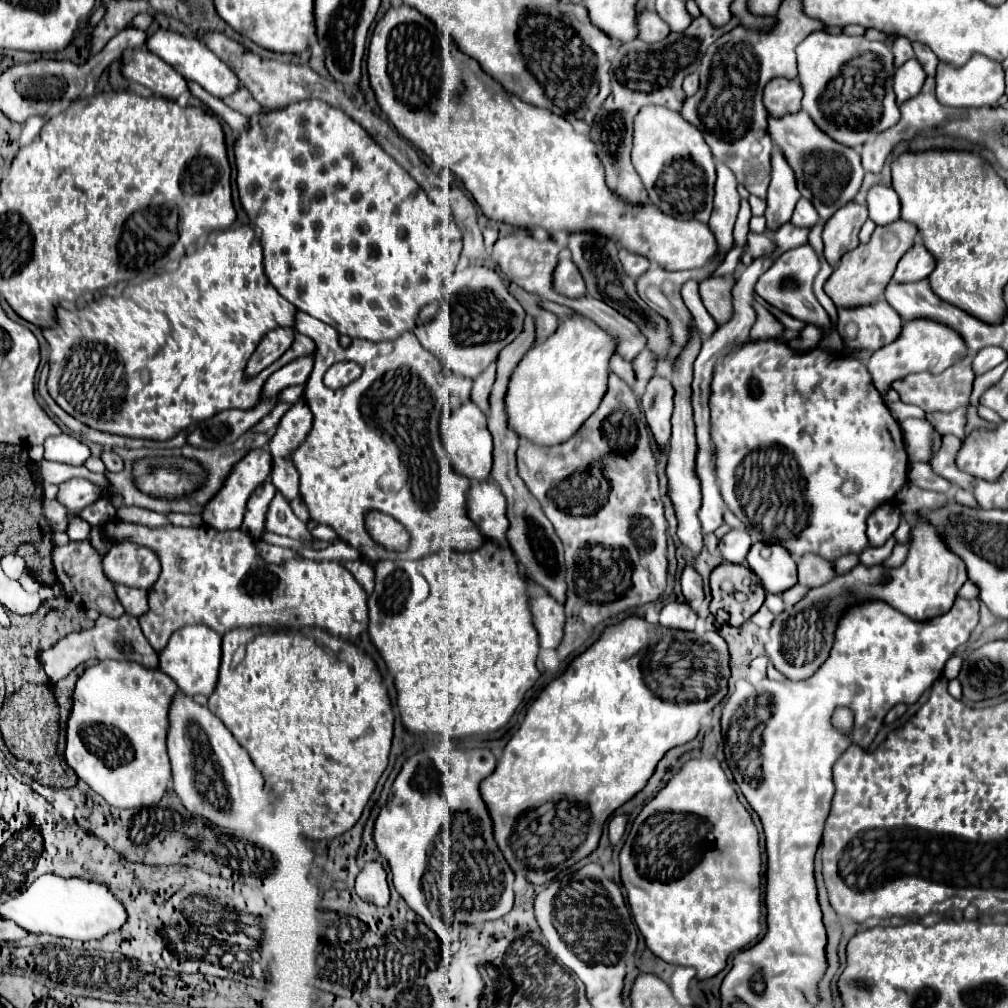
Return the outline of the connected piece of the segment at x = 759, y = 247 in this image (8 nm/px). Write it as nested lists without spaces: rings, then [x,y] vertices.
[[[748,234],[748,252],[752,254],[752,258],[762,258],[762,256],[770,256],[774,254],[776,244],[772,242],[772,238],[768,234]]]

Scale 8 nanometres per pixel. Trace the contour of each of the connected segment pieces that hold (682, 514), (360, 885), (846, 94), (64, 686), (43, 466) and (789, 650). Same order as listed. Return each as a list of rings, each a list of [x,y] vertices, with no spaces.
[[[692,328],[692,338],[684,346],[682,354],[676,358],[676,364],[672,368],[672,384],[674,384],[674,416],[672,416],[672,438],[670,438],[670,452],[668,452],[668,468],[666,476],[670,480],[670,500],[676,508],[678,518],[678,538],[682,544],[690,548],[690,556],[696,556],[702,550],[702,530],[698,520],[700,510],[700,482],[694,472],[694,460],[696,460],[696,436],[694,436],[694,422],[692,422],[692,406],[690,406],[690,382],[692,382],[692,362],[696,360],[696,354],[700,352],[700,336],[696,328]]]
[[[368,862],[356,878],[356,894],[370,904],[386,906],[390,902],[390,890],[386,872],[380,862]]]
[[[822,30],[812,32],[798,46],[798,80],[804,88],[802,108],[820,130],[832,140],[860,150],[864,142],[888,130],[900,120],[900,110],[892,90],[894,56],[890,46],[870,42],[862,36],[832,36]]]
[[[72,672],[68,678],[52,684],[52,692],[54,692],[56,702],[60,706],[60,716],[70,716],[70,710],[72,710],[72,692],[74,692],[76,680],[78,680],[78,672]]]
[[[45,459],[38,463],[38,473],[43,483],[50,483],[60,485],[67,480],[67,477],[75,477],[75,475],[82,475],[96,484],[102,484],[108,482],[106,476],[102,474],[94,474],[94,472],[88,472],[88,469],[84,466],[70,466],[67,464],[47,461]]]
[[[914,514],[912,518],[908,518],[908,522],[914,528],[914,540],[910,548],[912,552],[902,566],[886,568],[882,564],[858,564],[848,574],[836,576],[820,588],[810,588],[794,608],[784,610],[776,616],[770,628],[770,640],[766,642],[766,654],[782,676],[786,676],[788,680],[804,680],[810,678],[826,662],[834,642],[836,620],[840,620],[840,616],[850,606],[880,600],[894,606],[912,620],[930,620],[946,614],[952,608],[958,590],[968,580],[964,562],[946,548],[946,544],[926,520],[916,520]]]

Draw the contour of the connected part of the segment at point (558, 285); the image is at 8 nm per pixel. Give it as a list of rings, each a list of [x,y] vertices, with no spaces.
[[[570,258],[558,262],[554,270],[554,288],[568,298],[580,298],[586,294],[584,280],[580,278],[580,272],[576,270],[576,264]]]

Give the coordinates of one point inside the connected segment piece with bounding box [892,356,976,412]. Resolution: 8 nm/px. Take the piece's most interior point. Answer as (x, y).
(947, 391)

